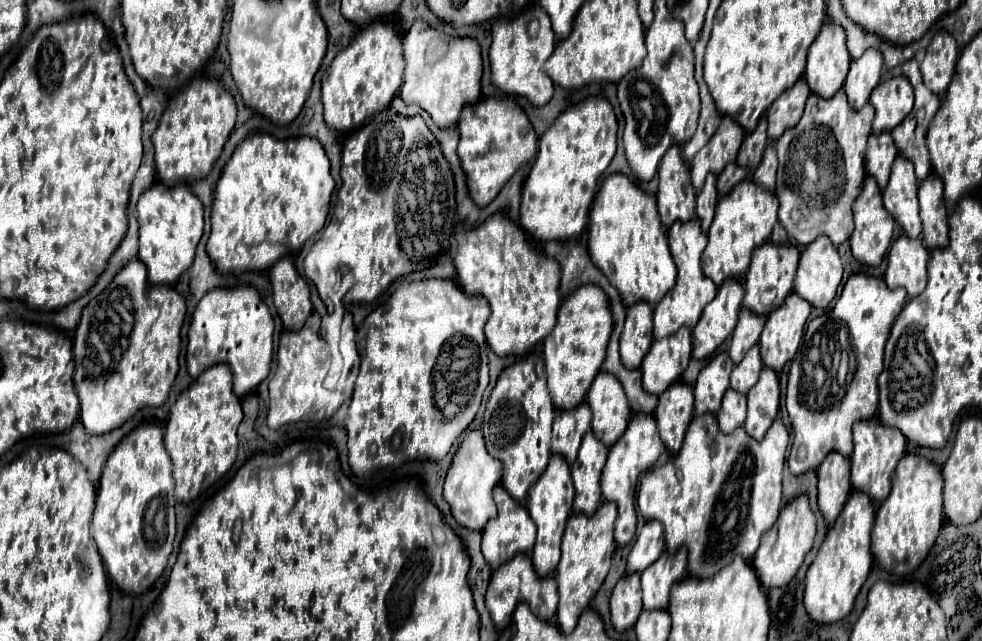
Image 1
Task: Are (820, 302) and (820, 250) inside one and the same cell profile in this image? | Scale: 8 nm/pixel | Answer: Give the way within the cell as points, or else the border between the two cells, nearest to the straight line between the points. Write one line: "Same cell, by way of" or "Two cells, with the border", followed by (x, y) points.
Same cell, by way of (821, 276)

